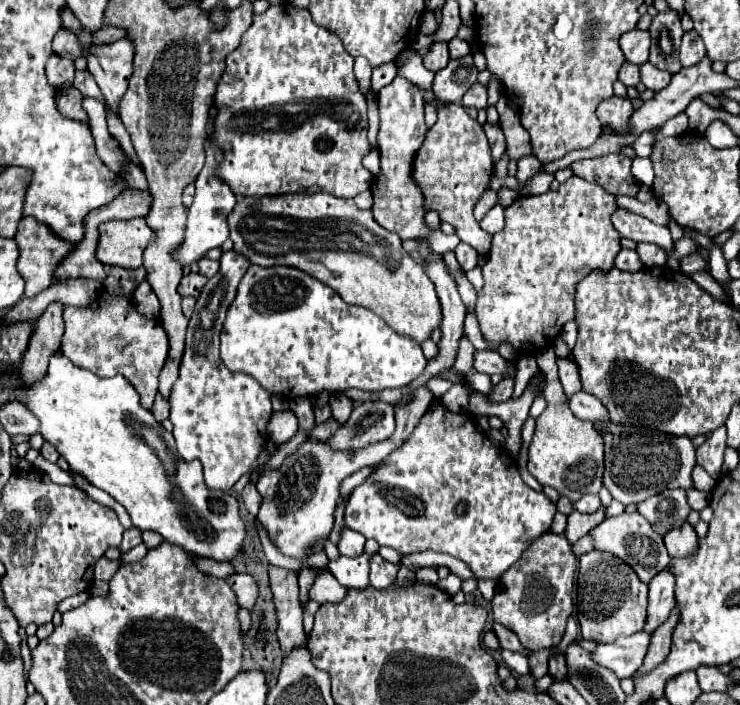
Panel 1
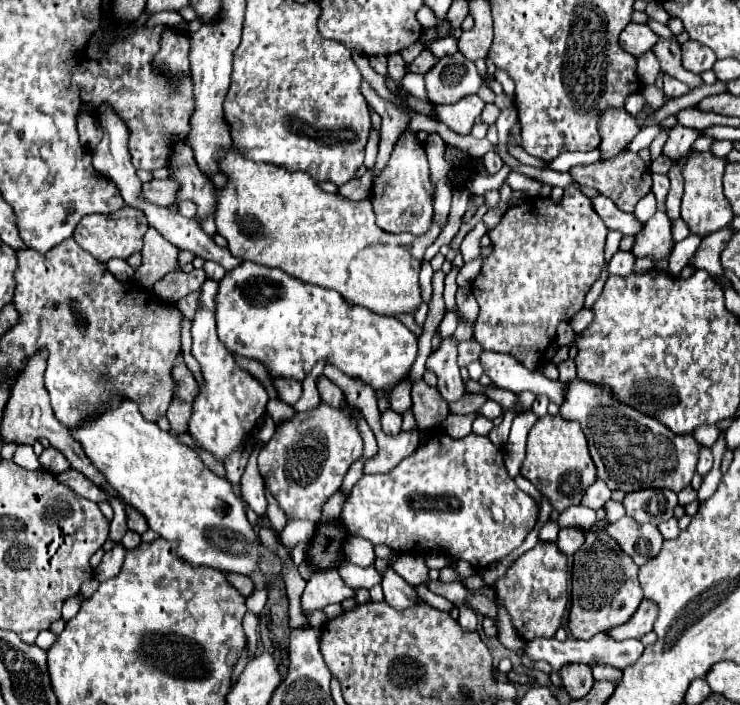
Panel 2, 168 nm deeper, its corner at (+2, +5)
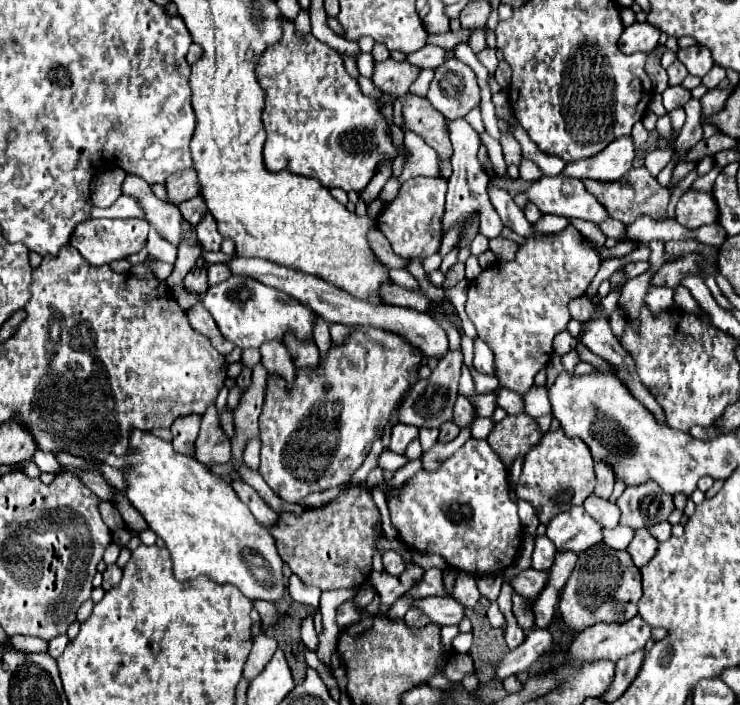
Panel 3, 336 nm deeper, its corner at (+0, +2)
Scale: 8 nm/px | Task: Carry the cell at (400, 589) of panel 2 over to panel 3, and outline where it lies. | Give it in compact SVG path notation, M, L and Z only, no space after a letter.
M422 597L416 599L412 607L438 625L458 625L464 617L464 607L452 597Z

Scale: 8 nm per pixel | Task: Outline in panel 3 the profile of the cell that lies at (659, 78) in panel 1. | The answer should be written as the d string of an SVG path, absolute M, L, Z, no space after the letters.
M674 85L674 87L668 87L668 89L662 93L662 97L664 97L664 107L666 107L666 111L672 111L672 109L676 109L676 107L682 107L692 95L690 95L688 89L684 89L684 87L680 87L680 85Z

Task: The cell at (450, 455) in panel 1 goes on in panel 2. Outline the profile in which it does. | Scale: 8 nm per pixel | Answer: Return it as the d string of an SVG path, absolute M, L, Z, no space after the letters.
M434 434L434 436L432 436L426 444L422 444L414 454L410 454L408 458L404 458L392 472L388 472L388 474L376 474L376 476L372 476L372 474L362 476L362 478L356 482L356 486L352 488L352 492L350 492L350 496L348 496L346 504L344 504L344 510L342 510L342 514L340 514L340 520L342 520L342 524L346 526L348 534L352 534L352 536L362 536L362 538L370 540L372 544L386 544L386 546L390 546L390 548L394 548L394 550L398 550L398 552L416 552L416 550L418 550L418 552L430 552L430 554L446 554L446 556L452 558L452 560L466 560L474 570L484 570L484 568L488 568L490 564L506 558L510 552L514 552L514 550L526 540L528 532L530 532L530 530L534 528L534 524L536 524L536 516L538 516L536 502L534 502L528 494L524 494L524 492L516 486L516 482L508 476L508 472L506 472L506 468L504 468L504 454L502 454L502 450L500 450L498 446L494 446L494 444L490 442L488 436L468 434L466 438L454 440L454 438L446 436L446 434L442 434L442 446L440 446L440 438Z

